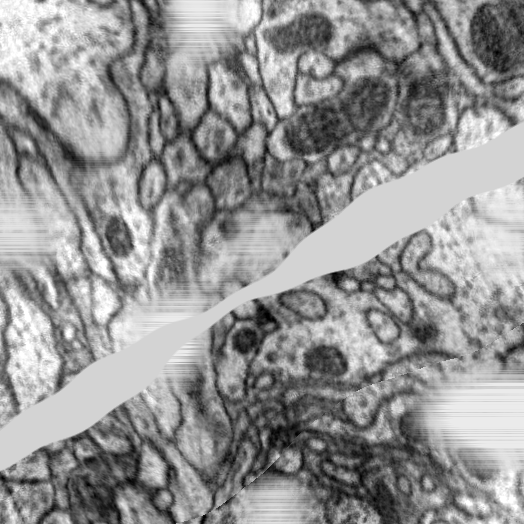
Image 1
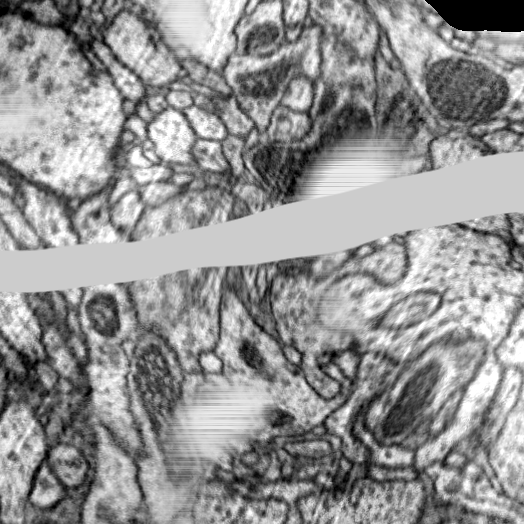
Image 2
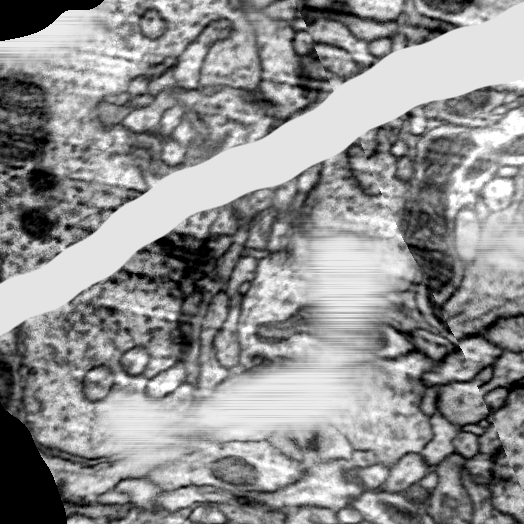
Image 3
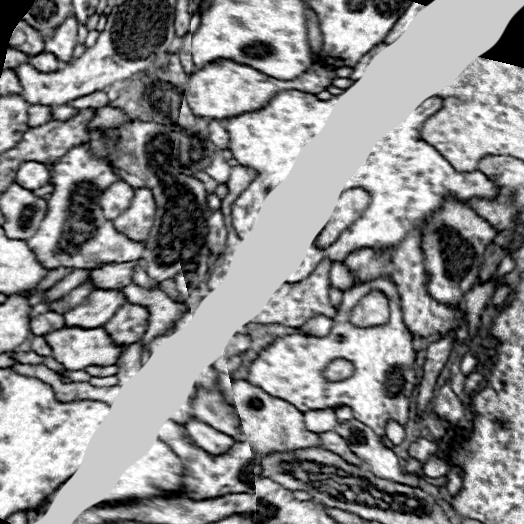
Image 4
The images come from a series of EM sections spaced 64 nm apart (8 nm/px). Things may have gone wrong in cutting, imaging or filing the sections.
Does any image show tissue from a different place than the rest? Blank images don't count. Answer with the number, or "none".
none

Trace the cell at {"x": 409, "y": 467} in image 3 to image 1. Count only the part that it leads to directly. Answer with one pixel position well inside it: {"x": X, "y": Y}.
{"x": 150, "y": 189}

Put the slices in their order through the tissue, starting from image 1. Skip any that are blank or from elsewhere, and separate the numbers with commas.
1, 4, 2, 3

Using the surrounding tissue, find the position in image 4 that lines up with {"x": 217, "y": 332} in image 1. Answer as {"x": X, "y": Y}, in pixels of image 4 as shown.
{"x": 336, "y": 447}

